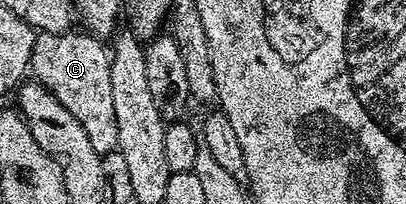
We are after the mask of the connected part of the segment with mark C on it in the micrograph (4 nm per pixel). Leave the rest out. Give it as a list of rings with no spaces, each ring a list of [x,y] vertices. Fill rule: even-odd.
[[[37,33],[32,49],[30,74],[52,93],[70,116],[82,124],[94,152],[101,156],[118,147],[118,120],[114,116],[114,100],[110,89],[110,50],[95,34]]]

